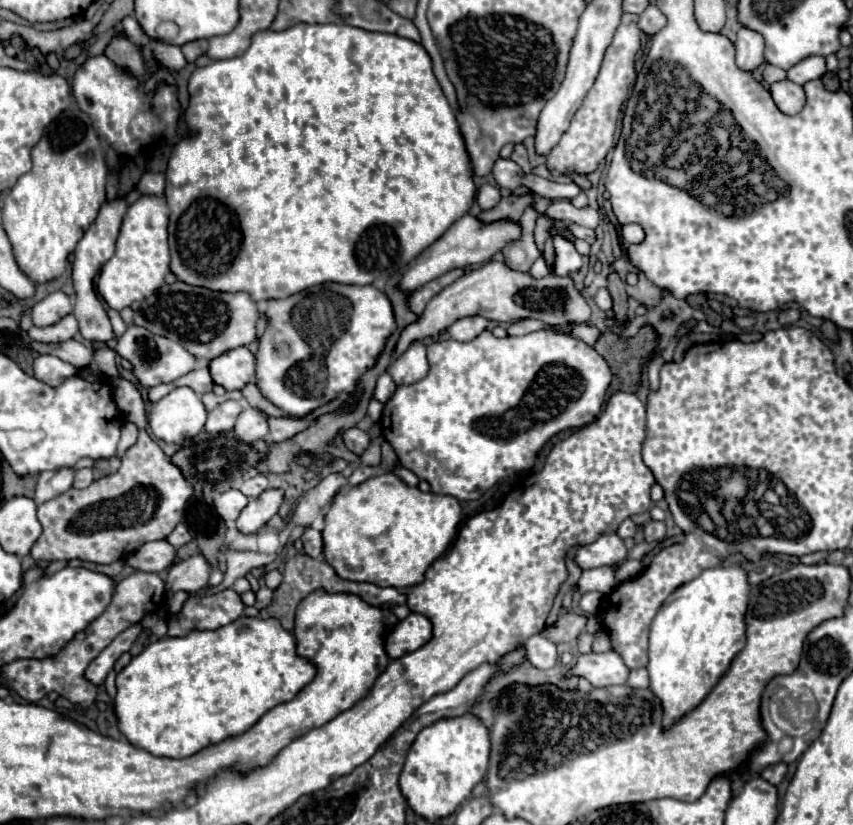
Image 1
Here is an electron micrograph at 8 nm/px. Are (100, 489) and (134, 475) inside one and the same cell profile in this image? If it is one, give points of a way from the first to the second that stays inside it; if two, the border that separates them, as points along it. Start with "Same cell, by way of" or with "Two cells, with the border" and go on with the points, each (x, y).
Same cell, by way of (120, 490)

